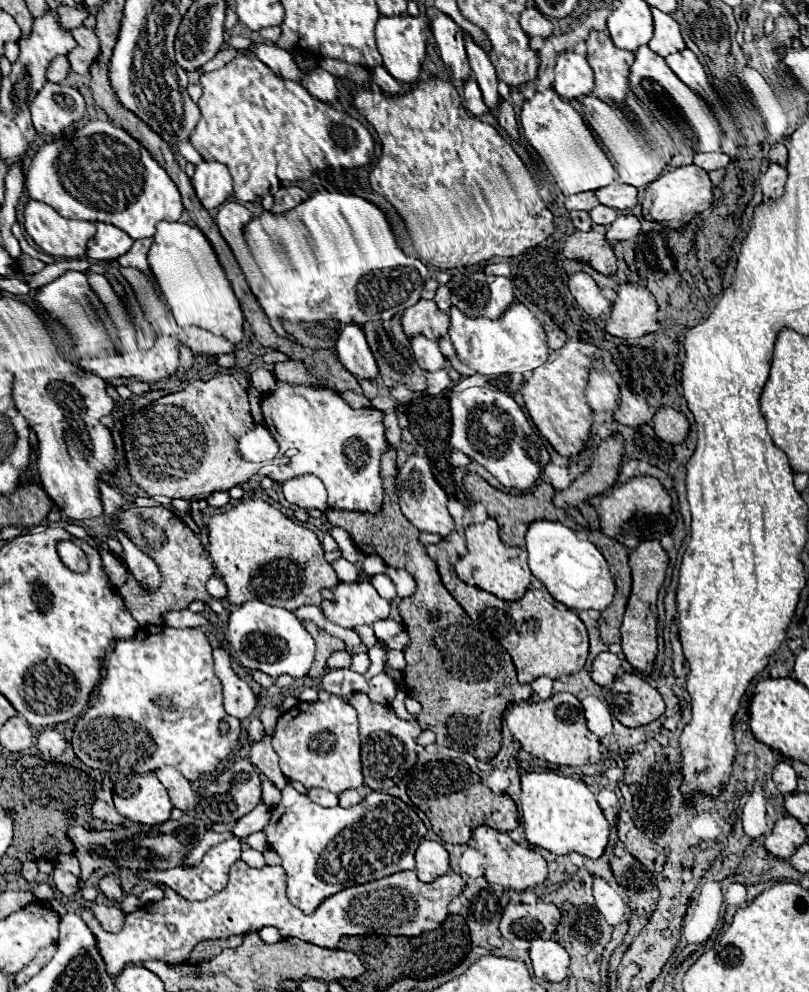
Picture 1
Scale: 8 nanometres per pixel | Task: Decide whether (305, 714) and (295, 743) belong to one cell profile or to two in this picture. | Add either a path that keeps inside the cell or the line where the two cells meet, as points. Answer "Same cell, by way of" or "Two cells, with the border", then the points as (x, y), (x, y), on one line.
Same cell, by way of (292, 729)

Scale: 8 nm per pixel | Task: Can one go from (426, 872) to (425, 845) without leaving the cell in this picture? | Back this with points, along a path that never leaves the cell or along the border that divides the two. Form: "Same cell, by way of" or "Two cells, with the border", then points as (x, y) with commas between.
Same cell, by way of (425, 859)

